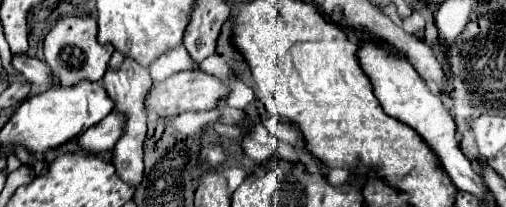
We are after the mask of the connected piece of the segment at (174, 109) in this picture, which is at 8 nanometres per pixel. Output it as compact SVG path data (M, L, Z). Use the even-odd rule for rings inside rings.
M184 70L168 76L162 82L152 82L152 88L144 98L144 108L148 112L156 112L160 118L168 118L168 116L178 116L186 110L192 112L212 110L216 106L216 100L220 100L220 96L228 96L228 88L222 84L220 78L210 76L202 70Z

